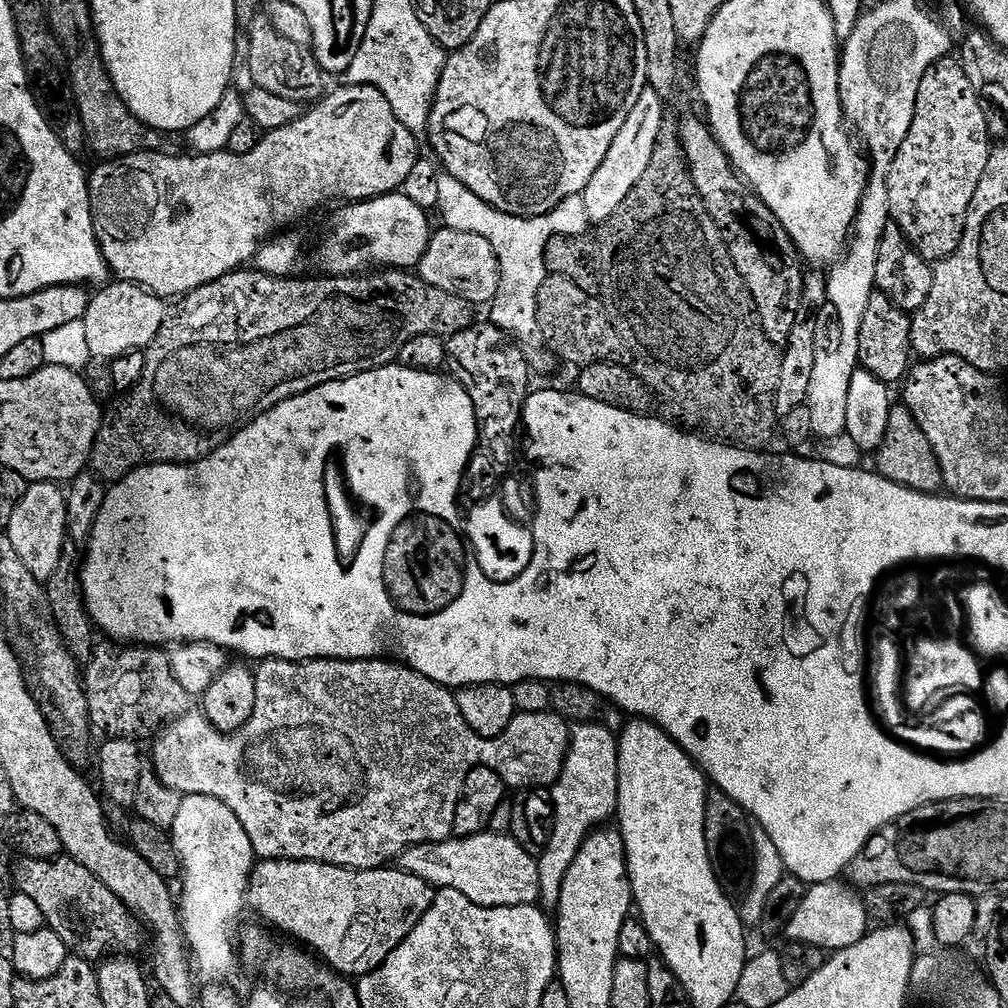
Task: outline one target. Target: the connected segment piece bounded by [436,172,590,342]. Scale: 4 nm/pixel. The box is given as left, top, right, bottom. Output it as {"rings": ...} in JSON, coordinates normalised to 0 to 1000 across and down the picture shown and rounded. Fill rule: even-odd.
{"rings":[[[438,171],[437,173],[435,185],[436,204],[433,208],[439,218],[438,221],[443,226],[456,228],[459,231],[474,232],[476,236],[486,240],[486,244],[494,256],[496,283],[494,284],[494,292],[486,303],[486,309],[488,309],[488,313],[486,313],[487,320],[493,321],[499,329],[503,329],[505,333],[513,338],[532,337],[536,332],[534,290],[538,285],[539,278],[545,274],[542,256],[540,255],[542,244],[546,240],[546,236],[551,234],[571,234],[575,236],[584,229],[585,219],[581,212],[581,200],[578,193],[562,196],[562,200],[558,200],[549,210],[544,210],[541,214],[507,214],[479,200],[468,188],[460,185],[458,181],[454,181],[452,177],[444,172]]]}

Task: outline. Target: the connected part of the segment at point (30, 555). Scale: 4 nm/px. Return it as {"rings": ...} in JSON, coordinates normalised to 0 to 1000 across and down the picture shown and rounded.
{"rings":[[[56,478],[29,479],[22,498],[14,506],[14,514],[10,514],[6,525],[8,536],[14,542],[18,554],[26,558],[26,565],[34,569],[34,573],[45,577],[57,563],[58,552],[62,549],[63,538],[67,530],[65,518],[65,488]]]}

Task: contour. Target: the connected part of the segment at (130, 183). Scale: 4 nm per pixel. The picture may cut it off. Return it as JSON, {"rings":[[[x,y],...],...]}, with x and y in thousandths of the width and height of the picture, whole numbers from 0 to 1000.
{"rings":[[[345,83],[341,87],[333,87],[324,92],[316,101],[311,102],[296,118],[288,121],[288,125],[280,125],[280,129],[262,131],[256,145],[248,149],[248,153],[232,153],[228,150],[204,151],[201,153],[186,153],[187,155],[166,155],[163,151],[147,151],[140,149],[128,155],[117,155],[113,159],[99,161],[95,168],[90,168],[87,177],[87,191],[91,205],[91,219],[95,239],[103,250],[103,258],[107,262],[108,271],[116,279],[127,278],[130,282],[138,282],[147,290],[160,296],[188,294],[196,284],[204,284],[224,272],[241,267],[245,260],[253,259],[254,249],[258,243],[269,238],[279,228],[291,225],[293,218],[309,212],[313,206],[320,204],[324,198],[334,194],[340,200],[356,200],[369,198],[373,194],[384,194],[386,190],[396,190],[403,181],[403,173],[411,169],[415,152],[413,152],[414,136],[403,125],[395,121],[388,108],[387,101],[379,89],[362,83]]]}

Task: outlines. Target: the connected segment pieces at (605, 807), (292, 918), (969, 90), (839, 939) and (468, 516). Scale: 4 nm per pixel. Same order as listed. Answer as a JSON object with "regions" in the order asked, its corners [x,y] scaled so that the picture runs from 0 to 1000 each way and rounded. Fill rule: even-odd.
{"regions":[[[[597,716],[572,718],[566,723],[563,732],[563,751],[560,754],[558,768],[546,782],[552,809],[550,823],[546,827],[542,843],[532,854],[536,880],[535,896],[541,902],[551,903],[554,899],[562,863],[565,863],[577,835],[581,835],[586,825],[602,818],[610,811],[613,800],[614,743],[612,727],[606,726]]],[[[258,853],[251,860],[250,869],[246,872],[244,897],[249,904],[251,901],[263,913],[263,915],[261,914],[263,918],[272,917],[274,920],[280,921],[286,928],[299,933],[299,935],[296,934],[299,938],[307,937],[318,948],[316,951],[330,965],[336,966],[338,964],[336,967],[341,970],[356,970],[367,966],[372,960],[379,958],[379,954],[383,954],[383,950],[387,950],[389,943],[409,926],[411,919],[415,919],[415,915],[421,910],[423,903],[427,903],[430,888],[431,882],[429,878],[411,867],[397,864],[396,860],[393,859],[382,859],[380,861],[340,861],[339,859],[331,859],[323,855],[315,855],[314,853]]],[[[938,58],[923,65],[919,77],[915,77],[915,85],[911,85],[911,101],[907,105],[907,121],[903,121],[903,133],[899,133],[899,141],[895,141],[895,149],[891,149],[881,174],[884,221],[895,227],[917,258],[932,260],[946,252],[956,231],[960,205],[966,200],[966,188],[970,188],[970,181],[974,181],[984,148],[978,113],[951,59]]],[[[837,875],[808,877],[796,891],[796,899],[784,911],[780,922],[783,934],[803,937],[818,942],[832,942],[847,938],[863,924],[863,910],[854,886]],[[834,876],[834,877],[833,877]],[[862,917],[862,918],[861,918]]],[[[474,494],[470,500],[469,504],[465,503],[458,509],[455,521],[462,526],[466,558],[473,560],[474,573],[484,575],[491,583],[504,583],[504,577],[516,572],[522,563],[528,563],[533,543],[530,526],[524,520],[514,520],[504,514],[504,498],[486,498],[482,494]]]]}

